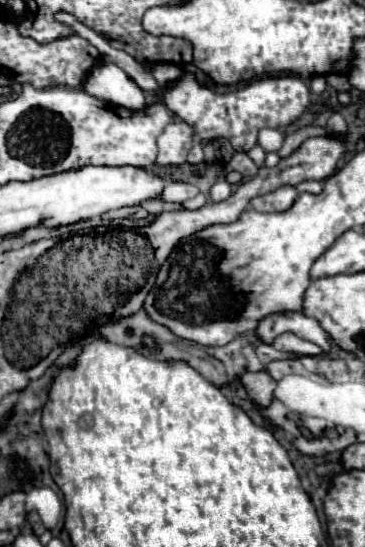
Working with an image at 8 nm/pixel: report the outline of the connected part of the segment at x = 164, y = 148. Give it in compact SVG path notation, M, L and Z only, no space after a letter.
M185 121L171 123L165 127L161 137L157 137L159 145L159 155L157 155L157 165L183 165L187 161L189 149L193 147L193 131Z

